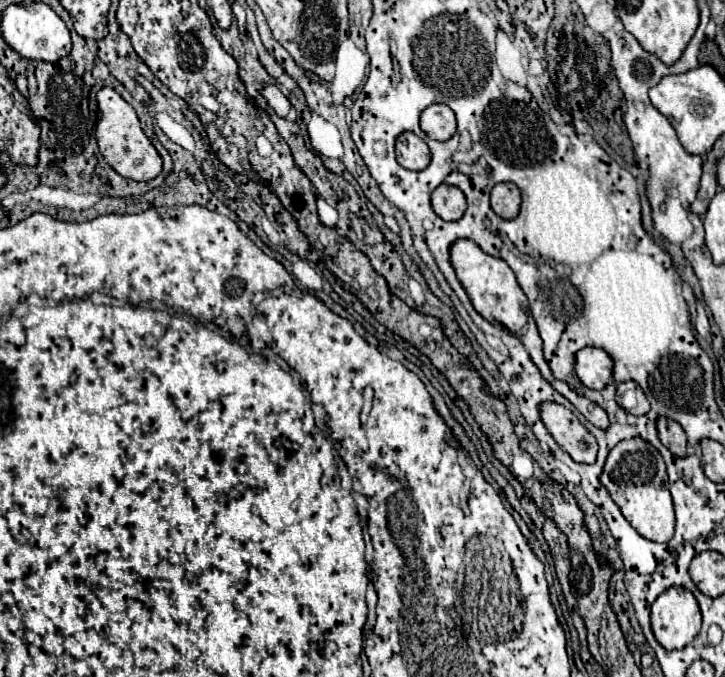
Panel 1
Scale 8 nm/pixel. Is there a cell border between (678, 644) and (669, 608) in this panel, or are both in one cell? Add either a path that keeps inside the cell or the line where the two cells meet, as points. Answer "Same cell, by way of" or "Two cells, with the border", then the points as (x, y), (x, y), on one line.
Same cell, by way of (683, 625)

